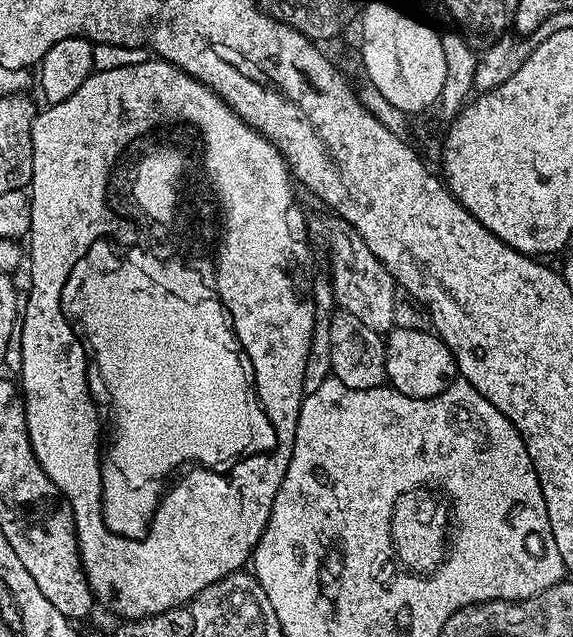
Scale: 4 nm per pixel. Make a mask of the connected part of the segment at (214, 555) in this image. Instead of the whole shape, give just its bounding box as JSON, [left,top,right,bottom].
[18,59,316,619]

